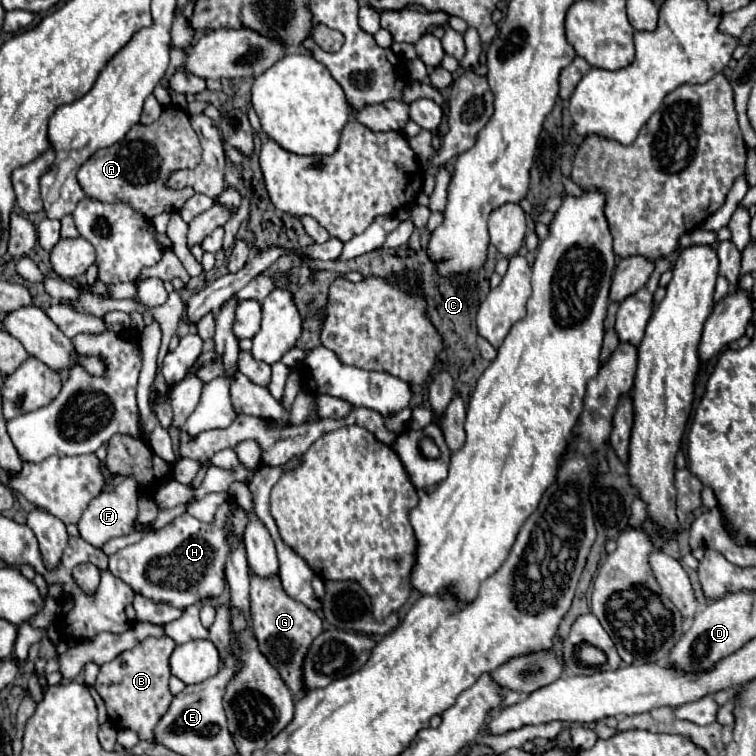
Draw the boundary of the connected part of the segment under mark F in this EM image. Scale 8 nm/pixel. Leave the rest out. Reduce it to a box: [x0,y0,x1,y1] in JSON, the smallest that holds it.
[78,475,138,547]

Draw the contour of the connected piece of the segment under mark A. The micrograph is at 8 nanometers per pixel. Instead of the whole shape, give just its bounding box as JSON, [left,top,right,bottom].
[78,107,202,219]

